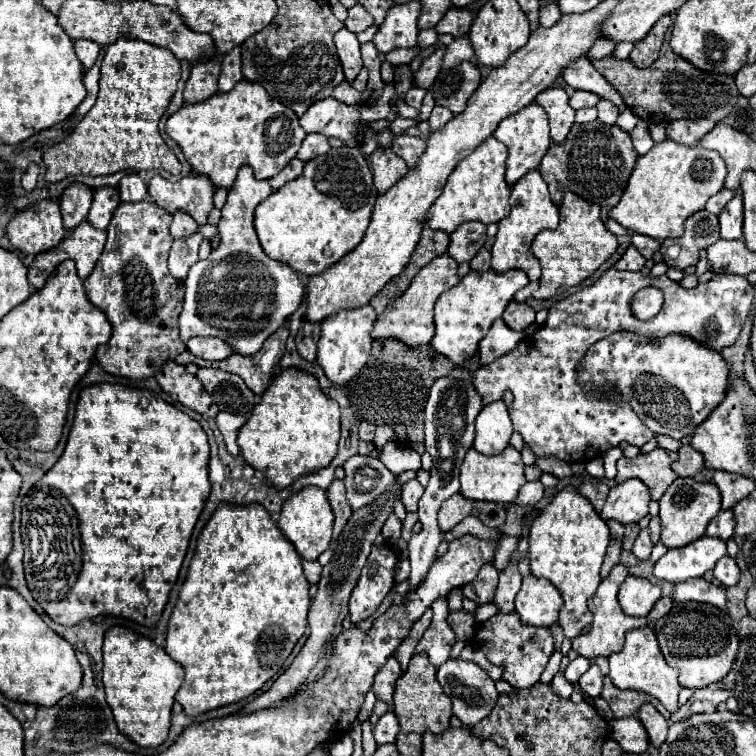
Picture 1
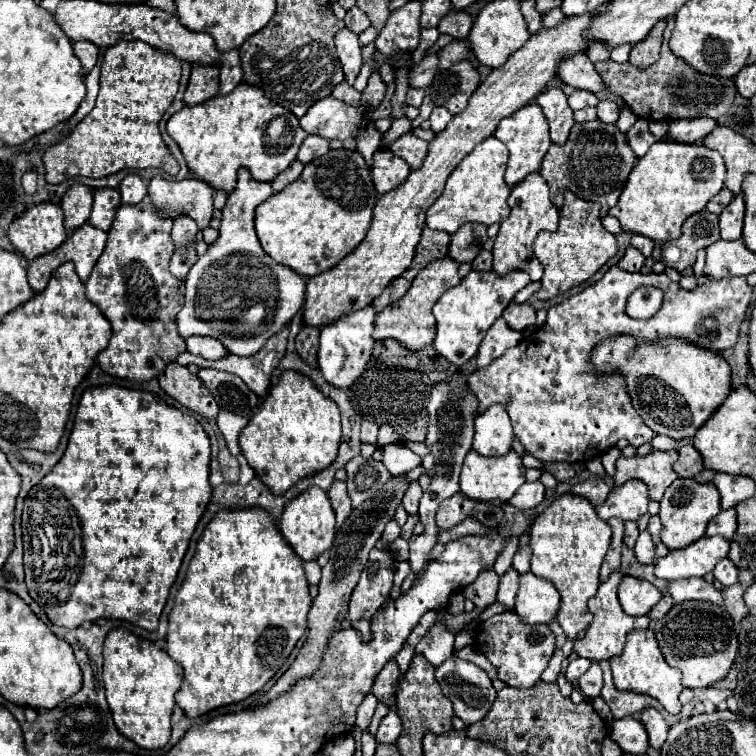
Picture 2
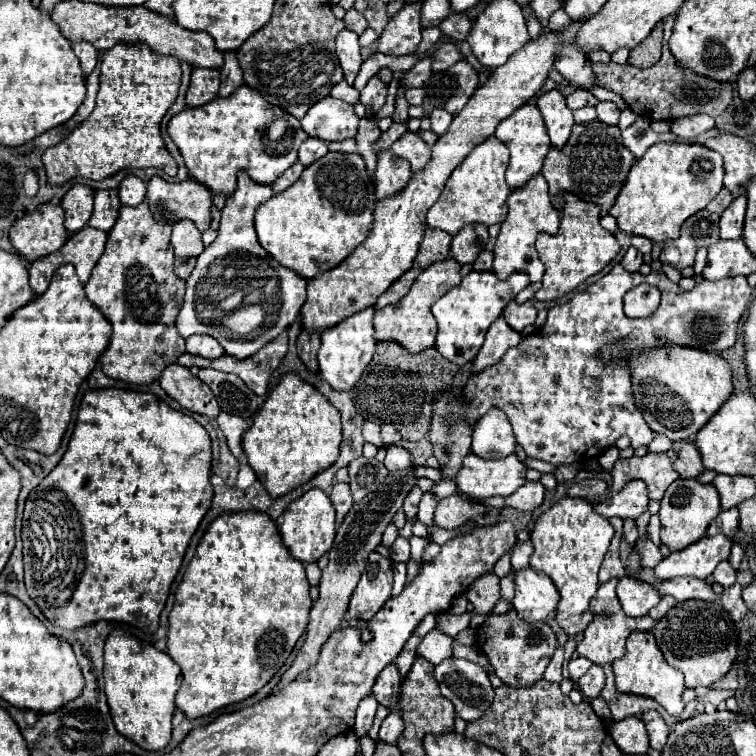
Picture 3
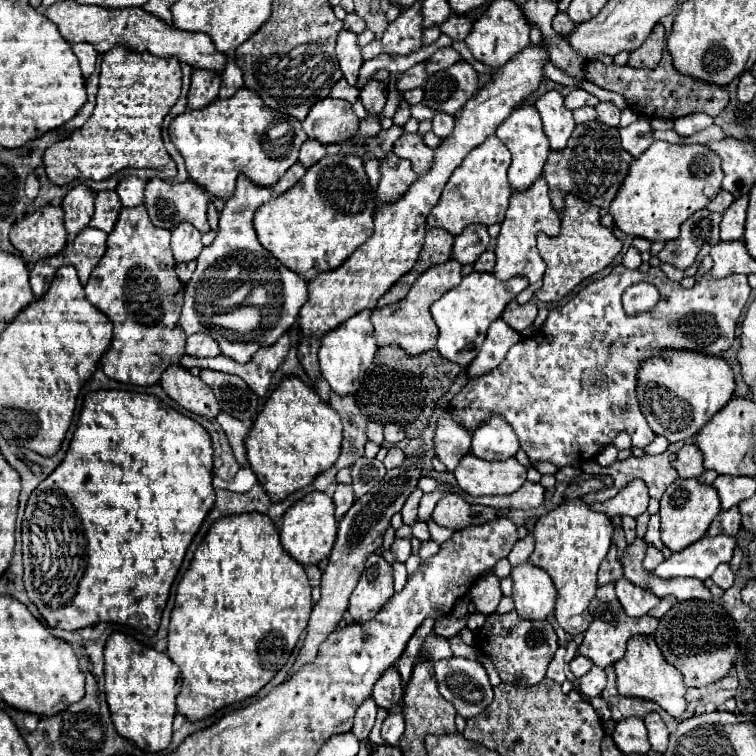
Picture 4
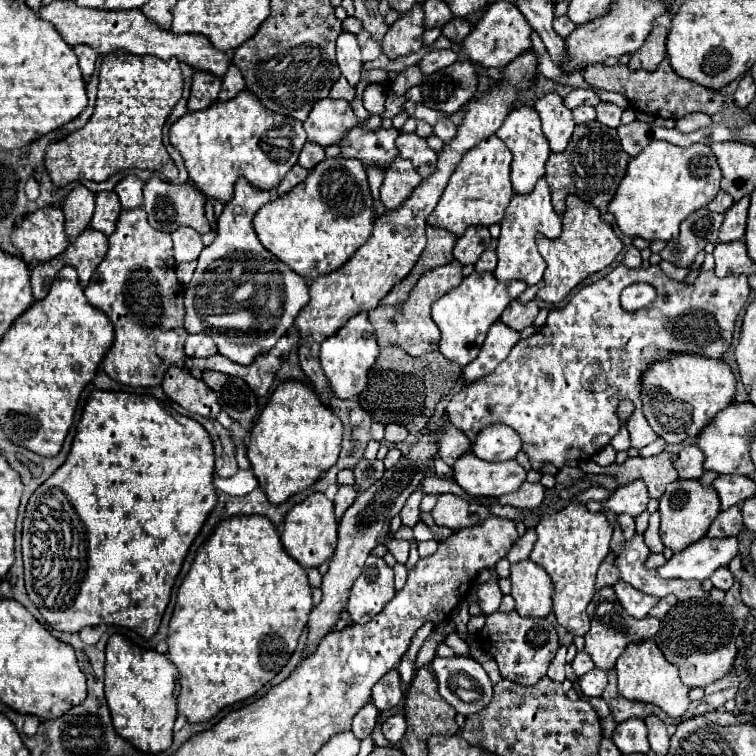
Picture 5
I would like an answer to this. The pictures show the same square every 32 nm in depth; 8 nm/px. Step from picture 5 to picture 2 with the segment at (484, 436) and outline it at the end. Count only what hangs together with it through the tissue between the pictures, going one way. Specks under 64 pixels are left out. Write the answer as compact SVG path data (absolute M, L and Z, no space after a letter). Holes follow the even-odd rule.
M494 404L476 418L472 448L482 456L502 456L512 448L512 424L502 404Z

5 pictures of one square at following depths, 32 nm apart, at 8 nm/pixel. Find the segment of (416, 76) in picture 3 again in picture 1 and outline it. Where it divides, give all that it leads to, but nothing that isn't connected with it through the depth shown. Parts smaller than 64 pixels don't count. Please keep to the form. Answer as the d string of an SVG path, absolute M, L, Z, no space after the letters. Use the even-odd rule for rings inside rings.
M440 46L438 50L434 50L434 52L422 62L422 66L420 66L418 74L416 74L416 84L418 84L420 88L432 86L432 82L436 80L438 72L440 72L440 68L442 68L442 58L444 58L444 50L442 50L442 46Z

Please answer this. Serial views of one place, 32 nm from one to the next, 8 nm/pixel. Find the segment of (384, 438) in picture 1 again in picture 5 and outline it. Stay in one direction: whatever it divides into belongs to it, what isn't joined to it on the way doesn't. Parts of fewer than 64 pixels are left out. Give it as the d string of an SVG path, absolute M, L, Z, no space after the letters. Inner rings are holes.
M388 424L388 426L384 428L384 438L386 438L388 444L398 444L398 442L402 442L406 436L408 436L408 430L406 430L404 426L400 426L400 424Z

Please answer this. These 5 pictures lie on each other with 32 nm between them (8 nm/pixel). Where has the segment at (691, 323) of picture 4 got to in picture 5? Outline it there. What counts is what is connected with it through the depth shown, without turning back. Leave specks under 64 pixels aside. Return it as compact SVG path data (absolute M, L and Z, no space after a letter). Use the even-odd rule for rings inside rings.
M620 264L602 280L580 288L564 308L552 310L542 332L520 340L494 372L486 374L480 380L474 380L472 384L466 384L458 394L454 394L446 408L448 418L470 440L474 440L474 436L492 422L512 426L520 434L522 450L528 454L534 470L538 470L544 462L562 468L568 460L590 460L612 442L622 426L626 426L630 432L632 448L644 448L658 436L648 426L642 414L640 374L648 368L648 364L664 358L668 352L692 352L708 358L722 358L722 354L732 344L734 324L742 306L748 300L748 294L750 286L746 276L718 278L710 270L700 272L696 284L686 286L664 276L660 266L650 266L648 270L632 270ZM634 282L648 282L656 288L658 298L648 310L626 312L622 308L620 294L626 286ZM622 400L630 400L636 406L636 410L628 416L626 424L618 416L618 406Z

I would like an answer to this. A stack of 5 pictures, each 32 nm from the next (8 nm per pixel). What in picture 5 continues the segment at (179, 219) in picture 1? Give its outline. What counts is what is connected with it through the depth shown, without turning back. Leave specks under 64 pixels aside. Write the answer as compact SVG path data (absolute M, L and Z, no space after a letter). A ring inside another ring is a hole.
M178 228L172 234L172 242L174 242L174 258L176 262L192 262L200 256L202 252L202 240L200 234L194 228Z

